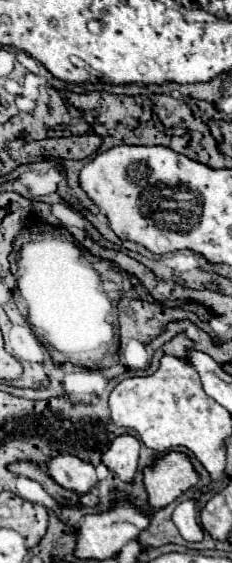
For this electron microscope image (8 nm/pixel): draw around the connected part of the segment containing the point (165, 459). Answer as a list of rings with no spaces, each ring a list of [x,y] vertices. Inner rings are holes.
[[[171,450],[159,456],[151,468],[143,470],[143,480],[149,494],[149,504],[153,508],[163,508],[195,486],[199,476],[185,454]]]

